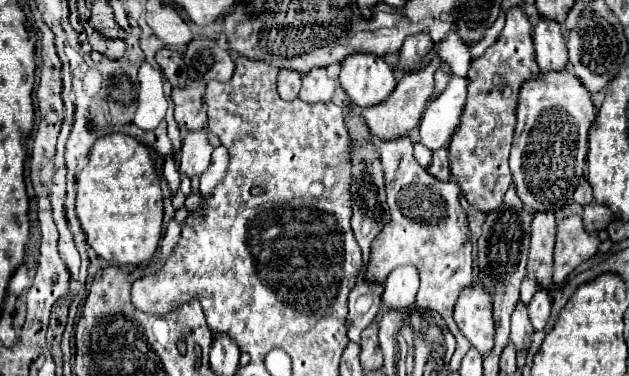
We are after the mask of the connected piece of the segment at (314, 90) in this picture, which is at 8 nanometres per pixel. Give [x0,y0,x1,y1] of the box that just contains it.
[300,68,336,102]

